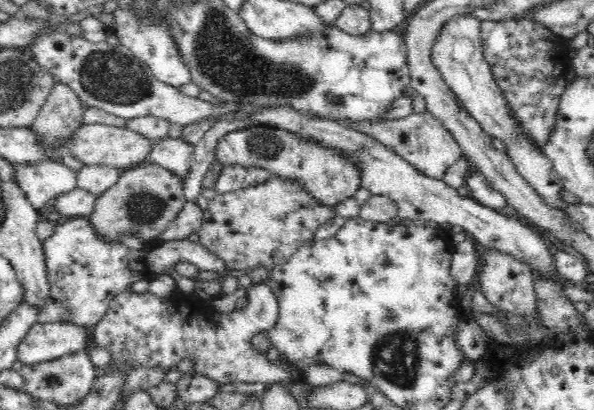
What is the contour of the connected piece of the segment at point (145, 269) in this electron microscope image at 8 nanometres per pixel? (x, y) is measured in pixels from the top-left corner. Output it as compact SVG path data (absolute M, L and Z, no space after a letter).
M76 217L56 224L53 234L42 243L46 258L50 296L64 306L59 323L71 323L91 330L107 312L112 299L130 289L139 279L151 281L174 270L177 261L191 261L199 270L221 272L225 270L222 260L211 254L201 244L185 240L146 243L141 250L129 249L117 241L103 242L90 226L88 218Z

